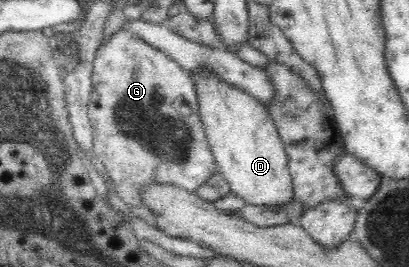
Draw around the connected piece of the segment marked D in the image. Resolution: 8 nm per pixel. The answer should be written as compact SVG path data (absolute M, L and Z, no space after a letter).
M209 68L188 70L196 91L198 114L204 127L210 150L215 163L226 182L231 186L231 192L243 198L254 206L282 206L292 200L292 177L287 165L287 156L283 140L268 111L254 97L224 81Z

